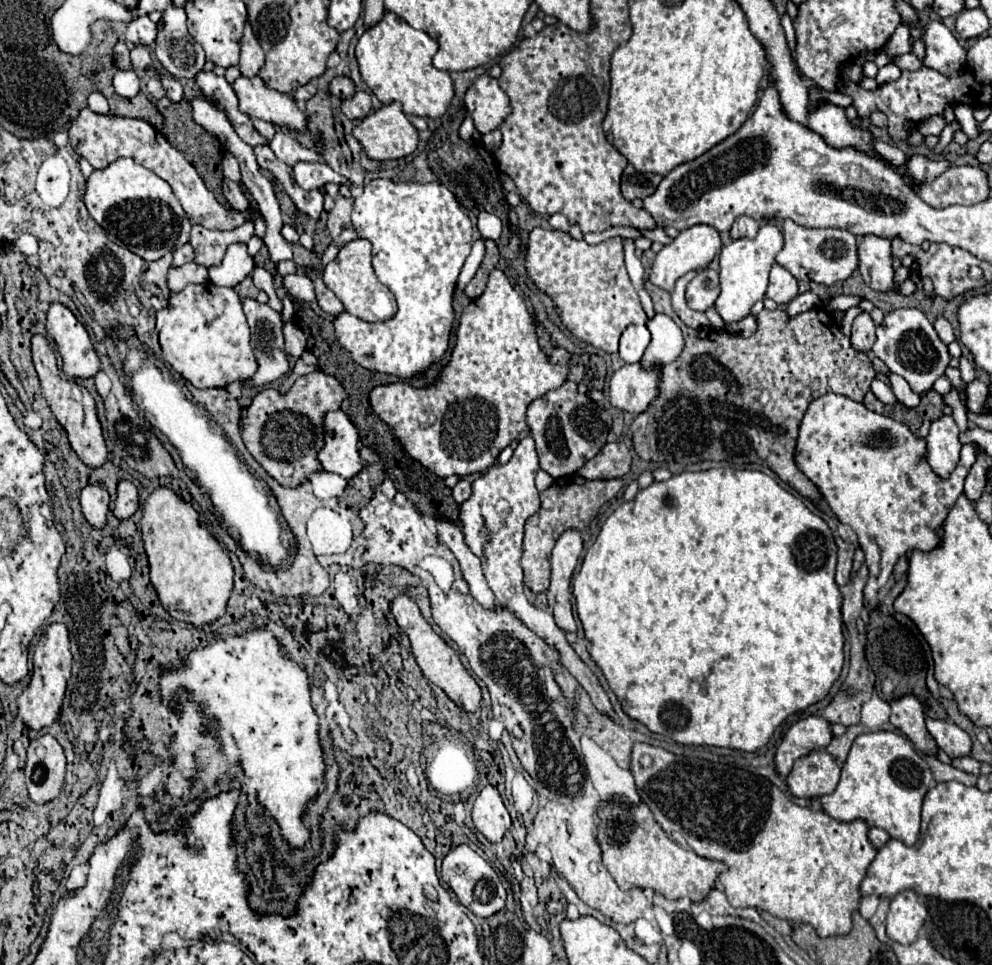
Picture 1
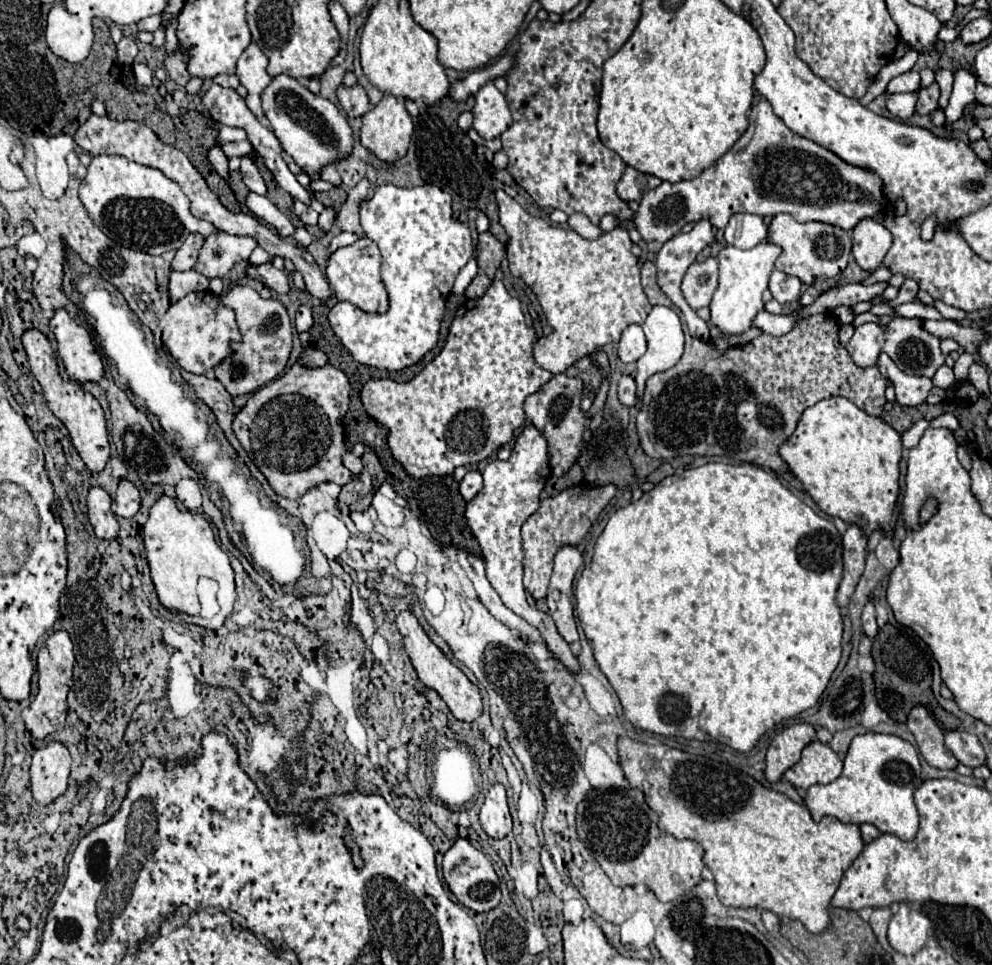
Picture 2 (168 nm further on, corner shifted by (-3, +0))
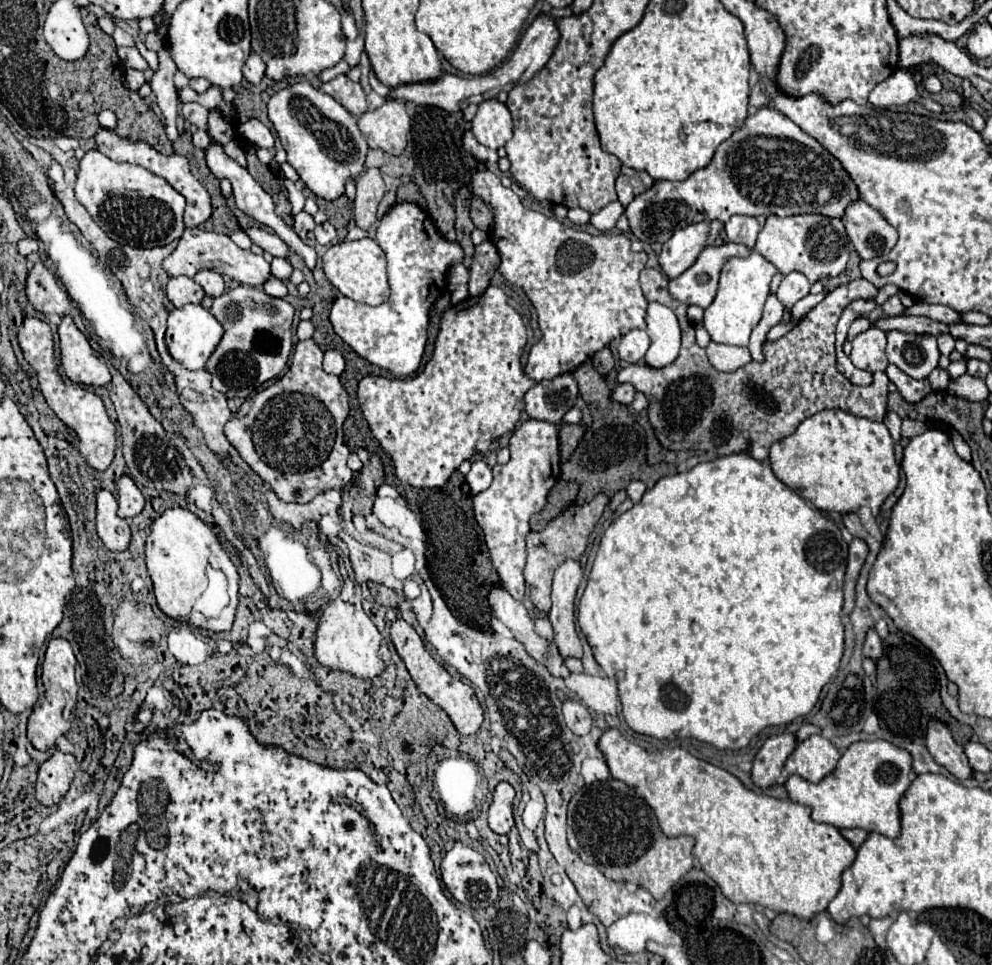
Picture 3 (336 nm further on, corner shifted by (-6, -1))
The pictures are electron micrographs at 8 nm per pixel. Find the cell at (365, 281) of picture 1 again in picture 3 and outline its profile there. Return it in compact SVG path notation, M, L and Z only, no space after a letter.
M364 237L360 241L342 241L338 245L332 245L324 253L322 263L324 263L326 279L344 297L350 297L366 305L382 305L388 299L390 291L388 291L388 281L386 281L386 257L374 239Z

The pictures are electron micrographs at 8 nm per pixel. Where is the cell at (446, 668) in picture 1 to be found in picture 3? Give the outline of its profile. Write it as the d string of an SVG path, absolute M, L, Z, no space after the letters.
M396 619L390 627L390 635L392 635L392 643L398 651L398 655L402 657L402 661L406 663L406 669L410 671L414 683L418 685L418 689L428 695L428 699L432 703L436 703L438 707L442 707L448 717L452 719L452 723L456 725L456 729L464 735L470 735L470 733L476 733L484 721L484 711L482 711L482 705L474 693L474 689L458 679L454 679L430 653L428 649L424 647L424 641L420 639L420 635L416 633L416 629L406 623L404 619Z

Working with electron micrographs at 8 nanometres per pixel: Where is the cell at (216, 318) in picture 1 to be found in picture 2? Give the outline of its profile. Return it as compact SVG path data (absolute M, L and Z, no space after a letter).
M207 292L187 294L179 302L171 304L163 320L163 344L169 348L171 356L181 368L193 374L205 374L213 370L223 358L231 354L229 342L239 340L239 328L235 322L235 312L219 304L219 296Z

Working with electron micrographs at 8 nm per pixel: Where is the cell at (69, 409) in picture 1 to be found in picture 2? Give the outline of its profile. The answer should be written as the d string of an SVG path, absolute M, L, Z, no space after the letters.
M31 328L31 330L25 330L23 336L21 336L21 342L23 342L23 348L25 348L25 354L27 354L27 360L29 360L29 368L31 368L31 374L37 378L37 382L41 384L43 388L43 398L49 406L49 410L65 424L65 428L69 430L71 434L71 440L73 440L73 446L77 448L79 456L83 458L83 462L87 464L87 468L91 472L101 472L109 460L109 436L107 436L107 426L105 426L105 414L103 414L103 408L101 404L91 396L91 394L77 394L79 384L64 383L63 378L59 376L59 370L57 370L57 360L55 360L55 354L53 354L53 348L49 344L49 340L45 338L43 332Z

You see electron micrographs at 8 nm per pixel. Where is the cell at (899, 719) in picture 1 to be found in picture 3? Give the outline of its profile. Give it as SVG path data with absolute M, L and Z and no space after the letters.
M928 721L926 727L926 747L934 761L948 769L958 779L972 777L972 769L968 765L968 759L962 751L962 747L952 739L948 727L942 721Z

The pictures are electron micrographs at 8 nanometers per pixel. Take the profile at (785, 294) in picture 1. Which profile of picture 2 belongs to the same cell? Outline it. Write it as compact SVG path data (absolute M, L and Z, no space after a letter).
M773 270L771 280L769 280L769 290L777 302L793 304L801 296L801 280L781 270Z

